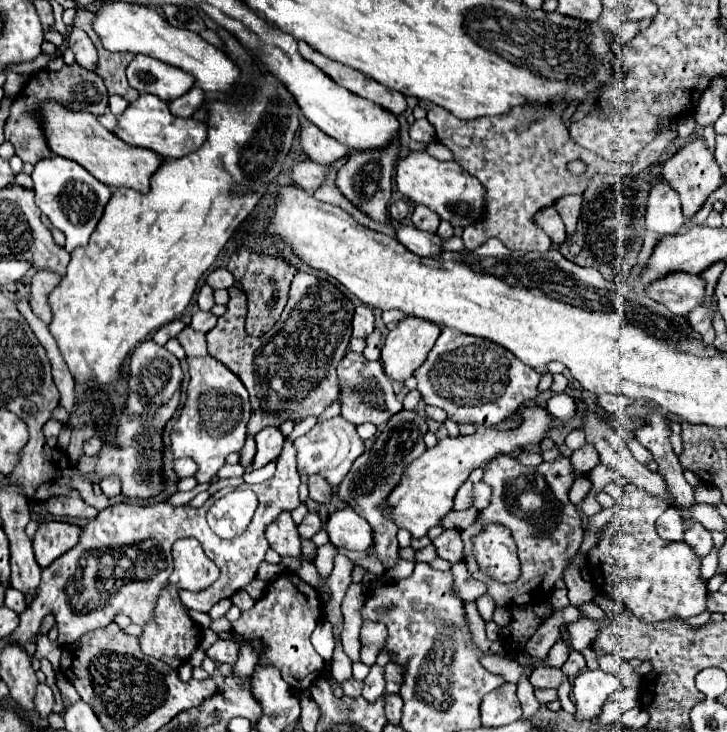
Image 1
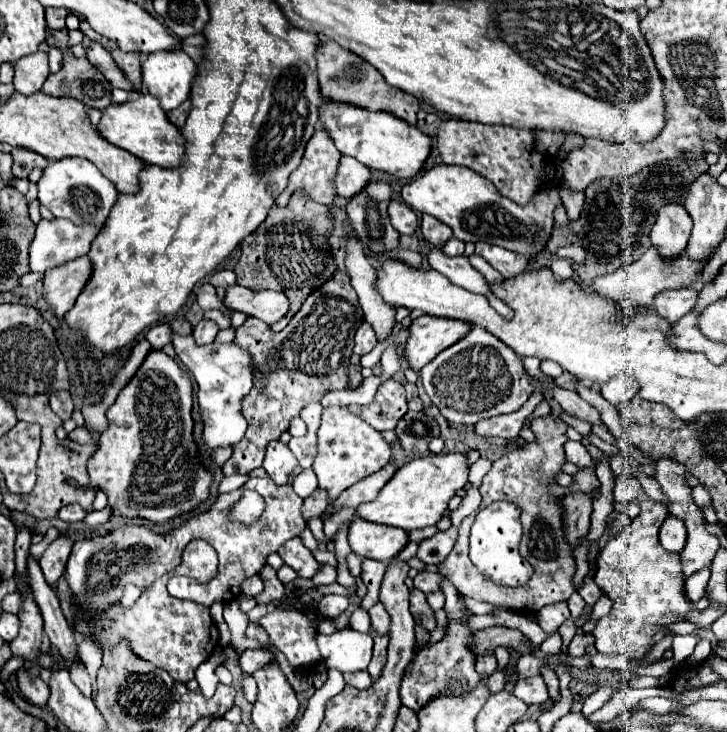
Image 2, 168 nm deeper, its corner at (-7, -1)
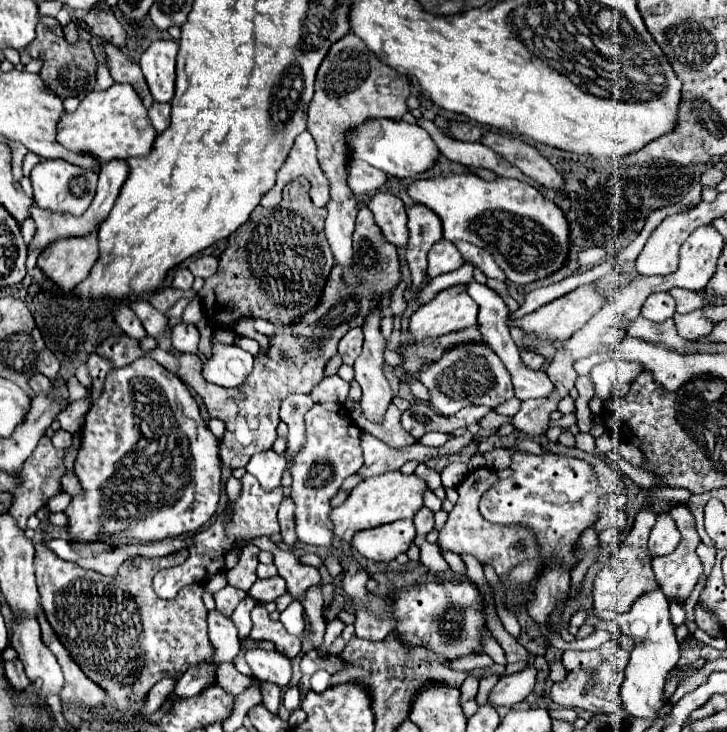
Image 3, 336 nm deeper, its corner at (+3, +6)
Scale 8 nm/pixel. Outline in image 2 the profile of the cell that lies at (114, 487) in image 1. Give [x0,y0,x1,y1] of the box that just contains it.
[84,506,112,529]

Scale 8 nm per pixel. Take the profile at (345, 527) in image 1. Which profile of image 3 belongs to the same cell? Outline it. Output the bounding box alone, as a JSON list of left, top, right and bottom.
[350,520,416,562]

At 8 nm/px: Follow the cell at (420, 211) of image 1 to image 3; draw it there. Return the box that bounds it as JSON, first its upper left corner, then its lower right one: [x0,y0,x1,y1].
[404,204,442,302]

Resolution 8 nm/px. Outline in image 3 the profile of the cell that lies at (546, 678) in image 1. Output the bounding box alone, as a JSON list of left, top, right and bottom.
[490,666,536,706]

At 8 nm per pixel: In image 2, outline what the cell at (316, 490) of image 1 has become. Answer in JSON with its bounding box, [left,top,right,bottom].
[302,489,326,521]

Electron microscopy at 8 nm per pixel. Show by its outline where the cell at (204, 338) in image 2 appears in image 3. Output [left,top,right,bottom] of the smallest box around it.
[172,322,200,352]

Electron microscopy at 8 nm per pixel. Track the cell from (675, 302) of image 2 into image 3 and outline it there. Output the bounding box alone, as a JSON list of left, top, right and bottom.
[642,292,674,322]

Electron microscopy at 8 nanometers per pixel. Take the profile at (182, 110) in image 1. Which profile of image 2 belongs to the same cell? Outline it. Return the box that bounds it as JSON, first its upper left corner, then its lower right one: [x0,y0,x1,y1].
[166,101,190,129]

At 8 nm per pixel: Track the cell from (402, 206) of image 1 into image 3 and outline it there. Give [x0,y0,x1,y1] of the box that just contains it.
[368,192,408,246]

